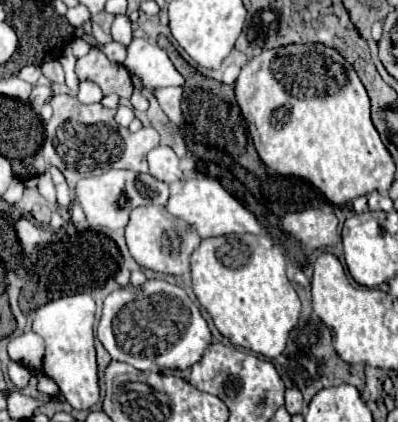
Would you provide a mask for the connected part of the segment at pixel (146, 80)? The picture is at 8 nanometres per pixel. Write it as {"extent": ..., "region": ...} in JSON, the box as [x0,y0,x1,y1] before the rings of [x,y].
{"extent":[124,39,184,89],"region":[[[134,39],[128,45],[128,57],[124,67],[140,77],[144,89],[162,89],[184,85],[184,77],[176,71],[168,53],[148,39]]]}

